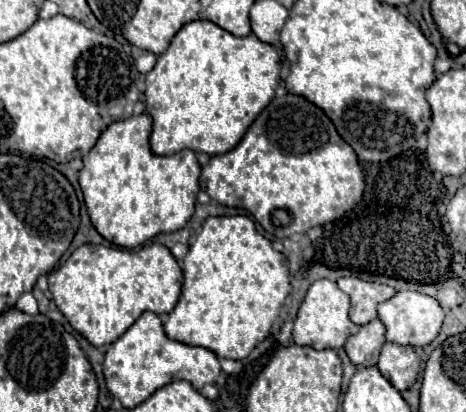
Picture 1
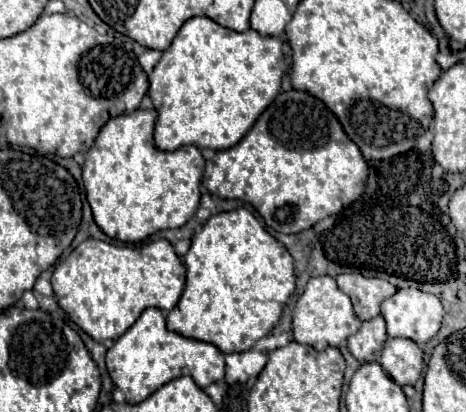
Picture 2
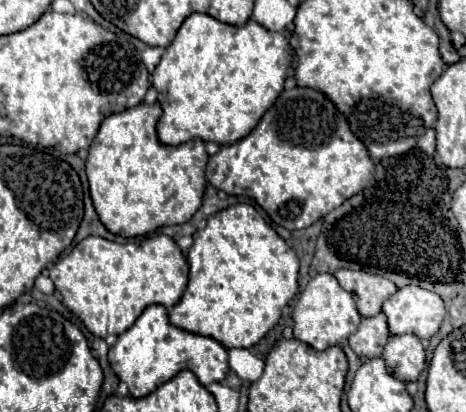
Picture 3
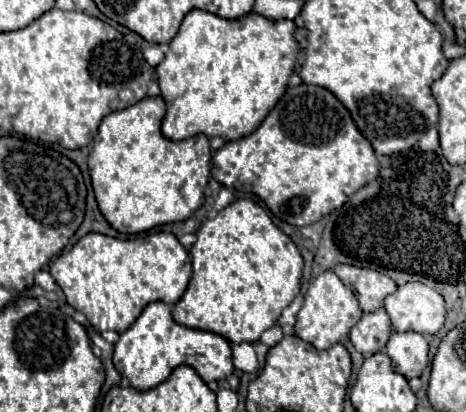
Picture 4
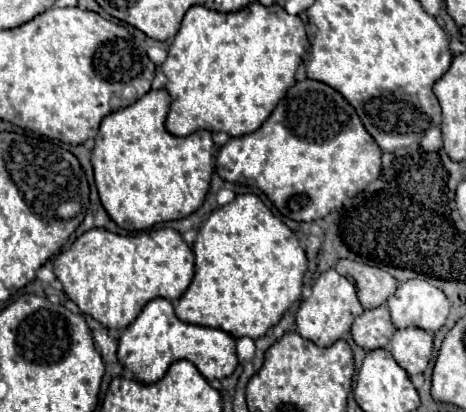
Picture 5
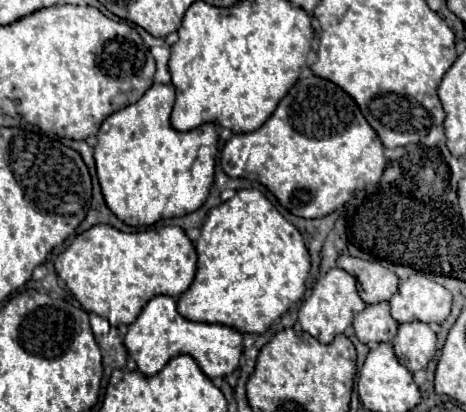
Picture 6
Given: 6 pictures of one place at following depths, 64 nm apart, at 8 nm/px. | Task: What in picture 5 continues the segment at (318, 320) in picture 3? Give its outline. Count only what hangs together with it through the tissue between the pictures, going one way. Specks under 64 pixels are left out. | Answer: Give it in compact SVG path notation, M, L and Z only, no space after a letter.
M330 268L328 272L320 274L320 278L312 286L312 294L300 304L300 308L296 312L298 334L302 338L312 340L314 344L318 344L318 334L340 334L340 338L342 338L342 334L350 330L354 318L360 316L362 310L364 308L356 296L354 282L350 278L338 274L334 268Z

